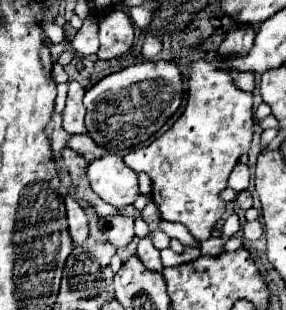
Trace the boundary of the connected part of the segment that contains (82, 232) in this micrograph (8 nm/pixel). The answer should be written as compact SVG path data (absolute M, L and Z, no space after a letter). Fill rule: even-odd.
M71 197L65 199L65 207L67 207L69 235L71 235L73 243L79 247L79 245L83 245L83 243L87 241L87 229L89 229L89 227L87 227L85 211L83 211L83 207L81 207L75 199L71 199Z

